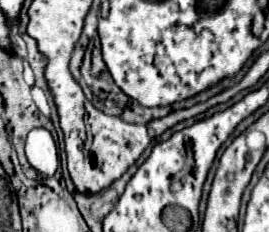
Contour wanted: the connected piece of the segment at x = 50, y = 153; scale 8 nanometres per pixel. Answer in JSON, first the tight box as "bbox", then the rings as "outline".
{"bbox":[25,129,59,177],"outline":[[[33,129],[29,133],[25,153],[29,163],[43,175],[51,177],[59,167],[57,147],[47,129]]]}

